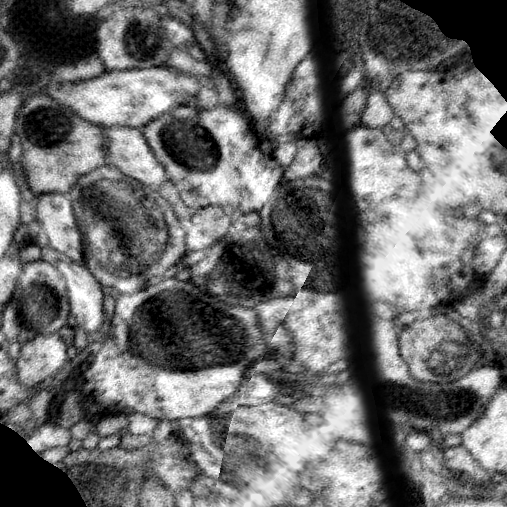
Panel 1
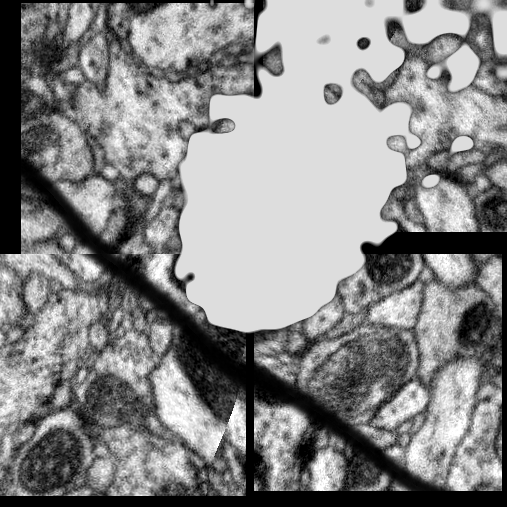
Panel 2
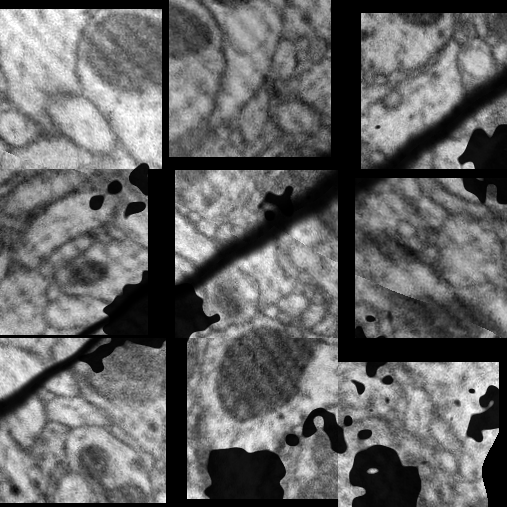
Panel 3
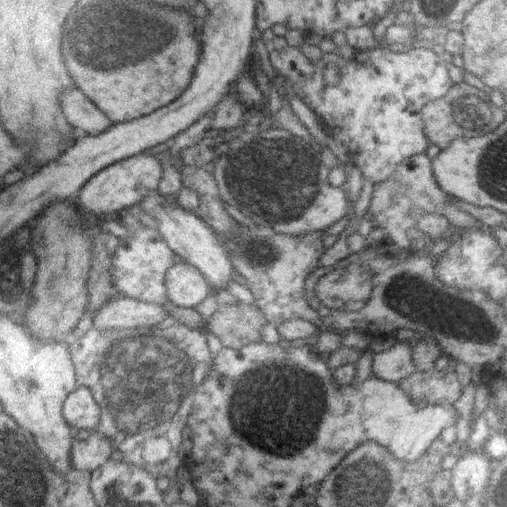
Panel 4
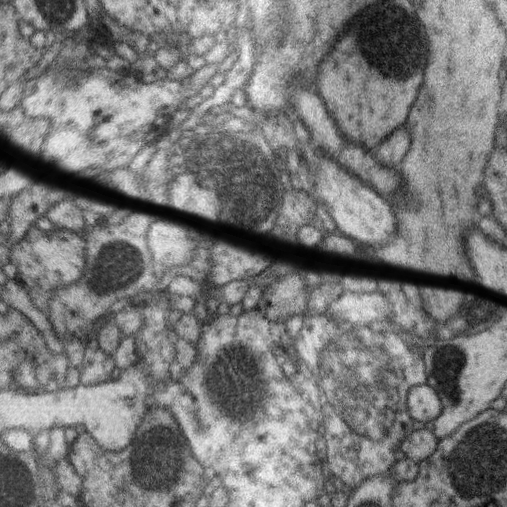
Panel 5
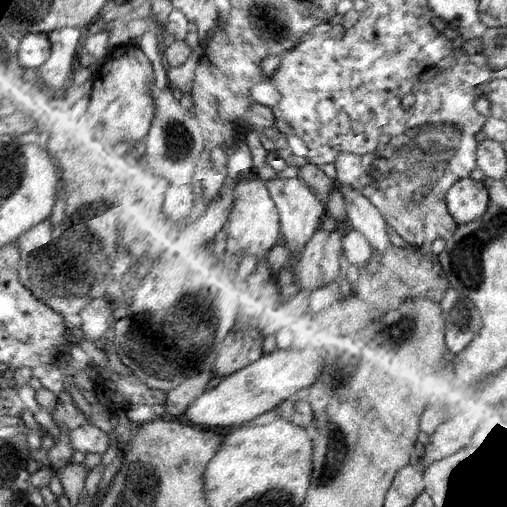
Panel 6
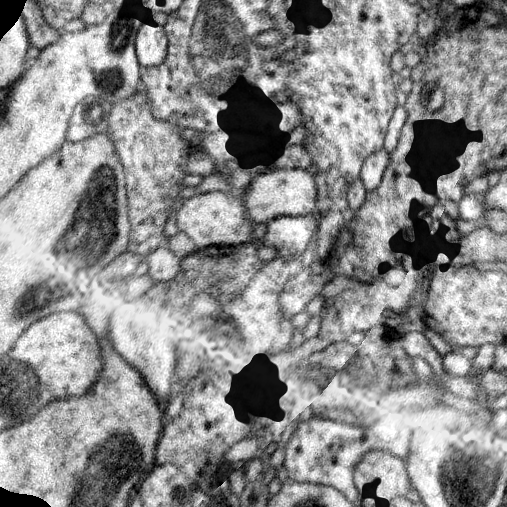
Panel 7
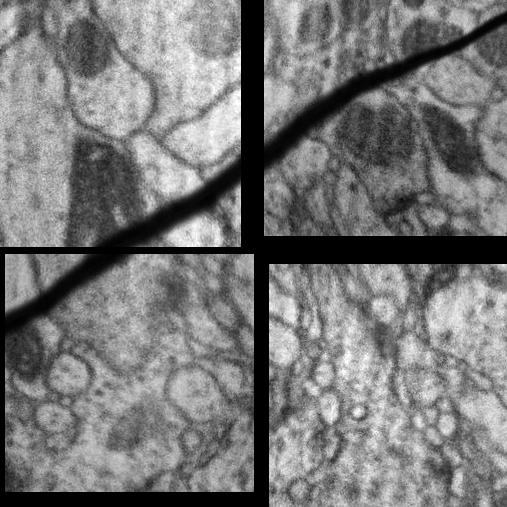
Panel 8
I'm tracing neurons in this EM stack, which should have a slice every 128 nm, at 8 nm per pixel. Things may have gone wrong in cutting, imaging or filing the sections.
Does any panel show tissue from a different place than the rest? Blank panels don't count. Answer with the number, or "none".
none

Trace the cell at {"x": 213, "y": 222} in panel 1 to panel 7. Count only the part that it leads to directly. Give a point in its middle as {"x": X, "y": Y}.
{"x": 212, "y": 218}

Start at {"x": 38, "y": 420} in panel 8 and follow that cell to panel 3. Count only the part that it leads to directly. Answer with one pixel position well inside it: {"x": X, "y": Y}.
{"x": 72, "y": 412}

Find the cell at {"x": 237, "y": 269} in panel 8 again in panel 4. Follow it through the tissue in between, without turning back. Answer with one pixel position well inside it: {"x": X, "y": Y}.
{"x": 269, "y": 260}

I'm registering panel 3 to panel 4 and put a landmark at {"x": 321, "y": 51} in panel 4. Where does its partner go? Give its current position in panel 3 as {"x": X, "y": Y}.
{"x": 387, "y": 78}

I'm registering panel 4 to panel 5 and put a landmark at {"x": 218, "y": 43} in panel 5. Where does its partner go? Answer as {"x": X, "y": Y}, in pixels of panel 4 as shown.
{"x": 278, "y": 25}

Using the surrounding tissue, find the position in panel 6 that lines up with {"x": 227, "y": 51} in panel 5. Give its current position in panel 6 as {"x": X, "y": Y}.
{"x": 101, "y": 441}

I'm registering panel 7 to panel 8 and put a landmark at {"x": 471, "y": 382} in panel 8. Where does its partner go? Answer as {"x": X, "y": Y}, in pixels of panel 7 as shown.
{"x": 488, "y": 254}

